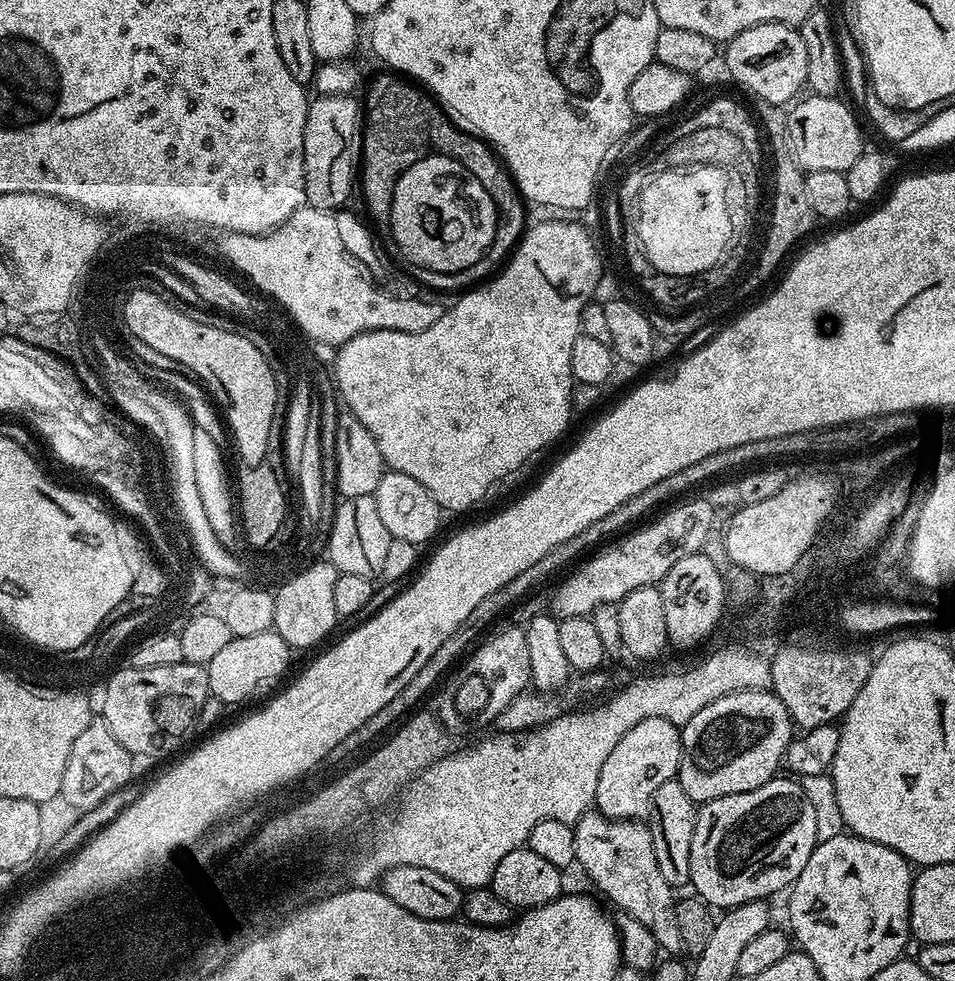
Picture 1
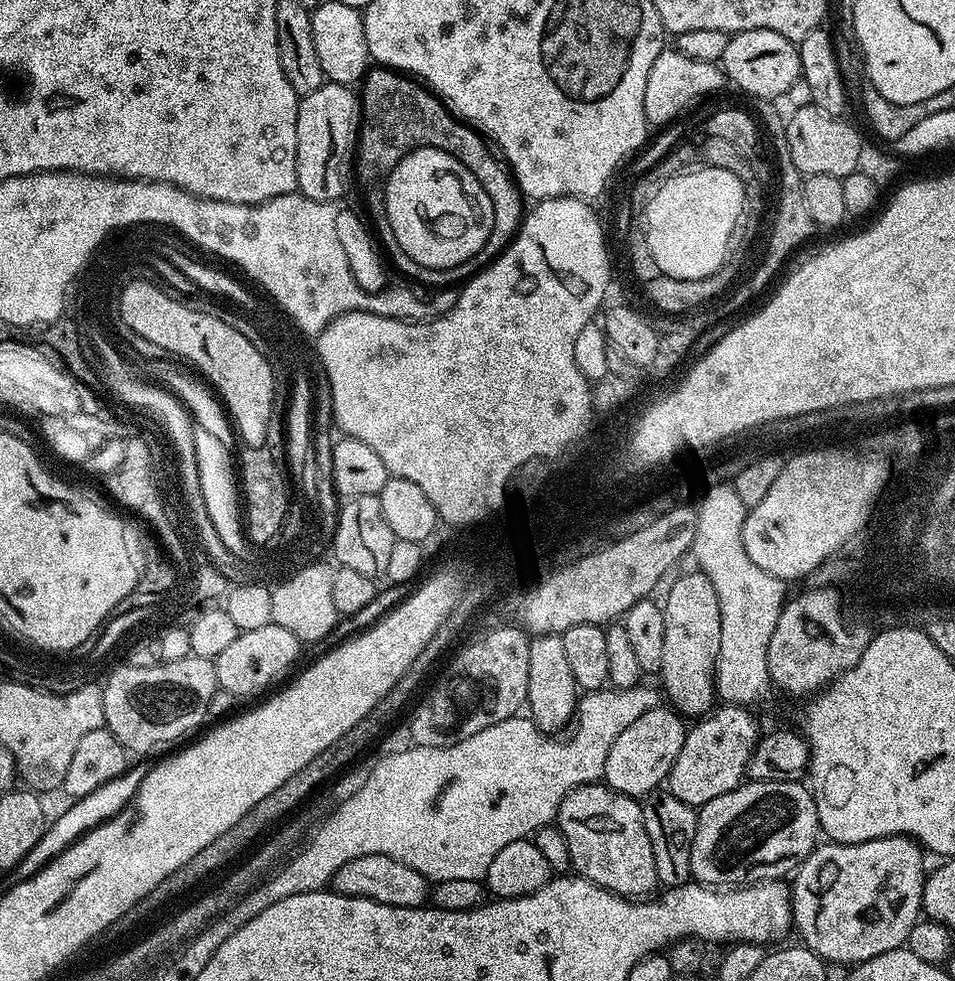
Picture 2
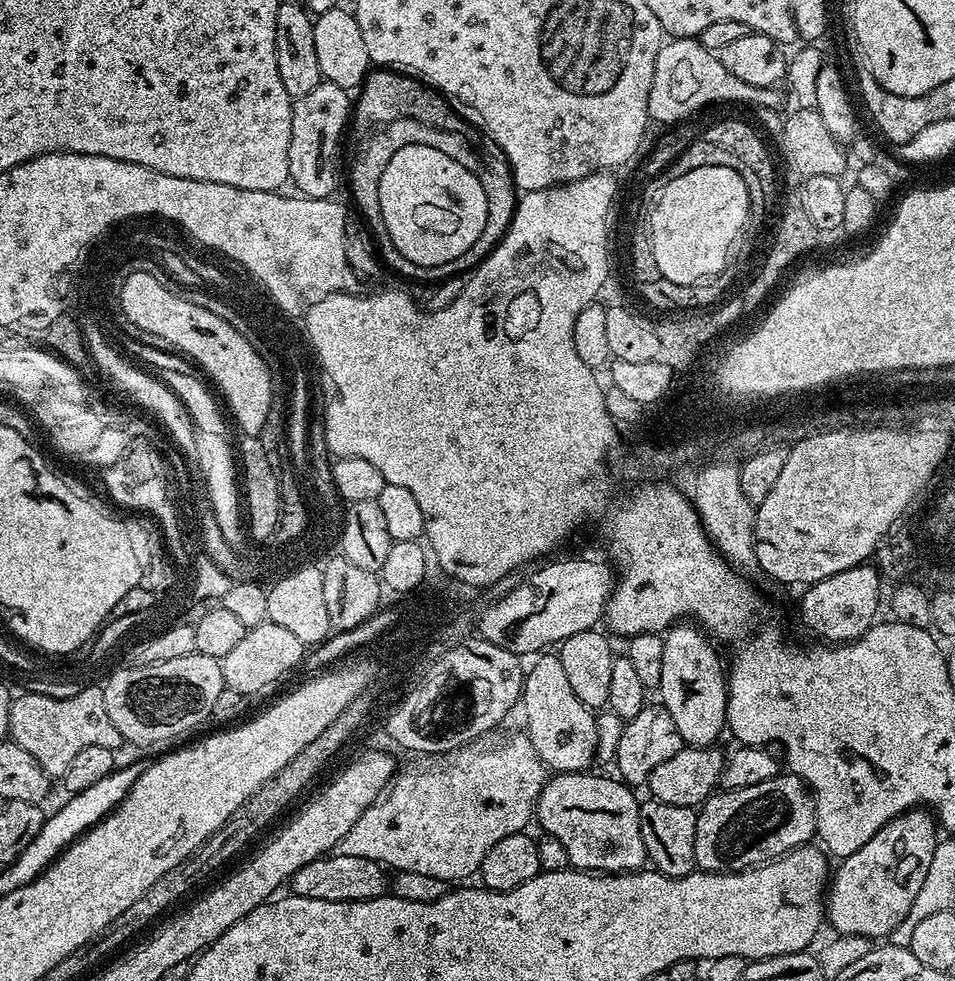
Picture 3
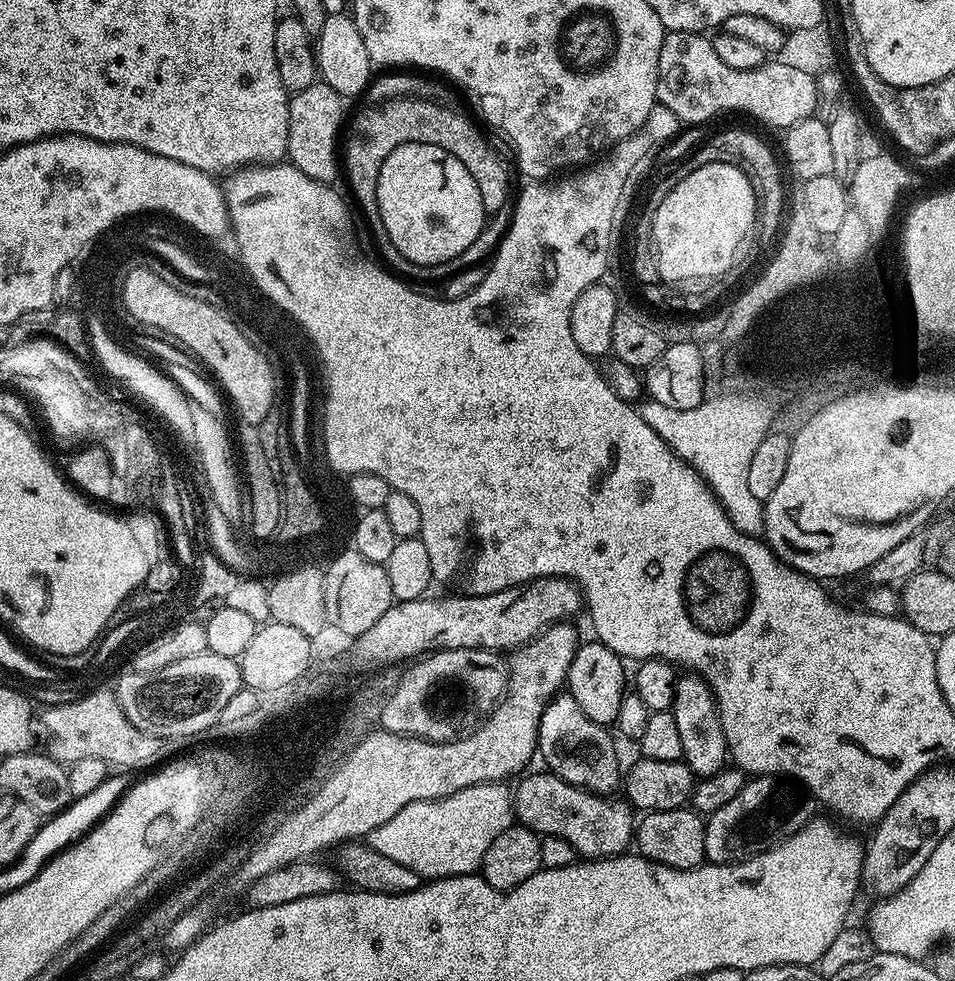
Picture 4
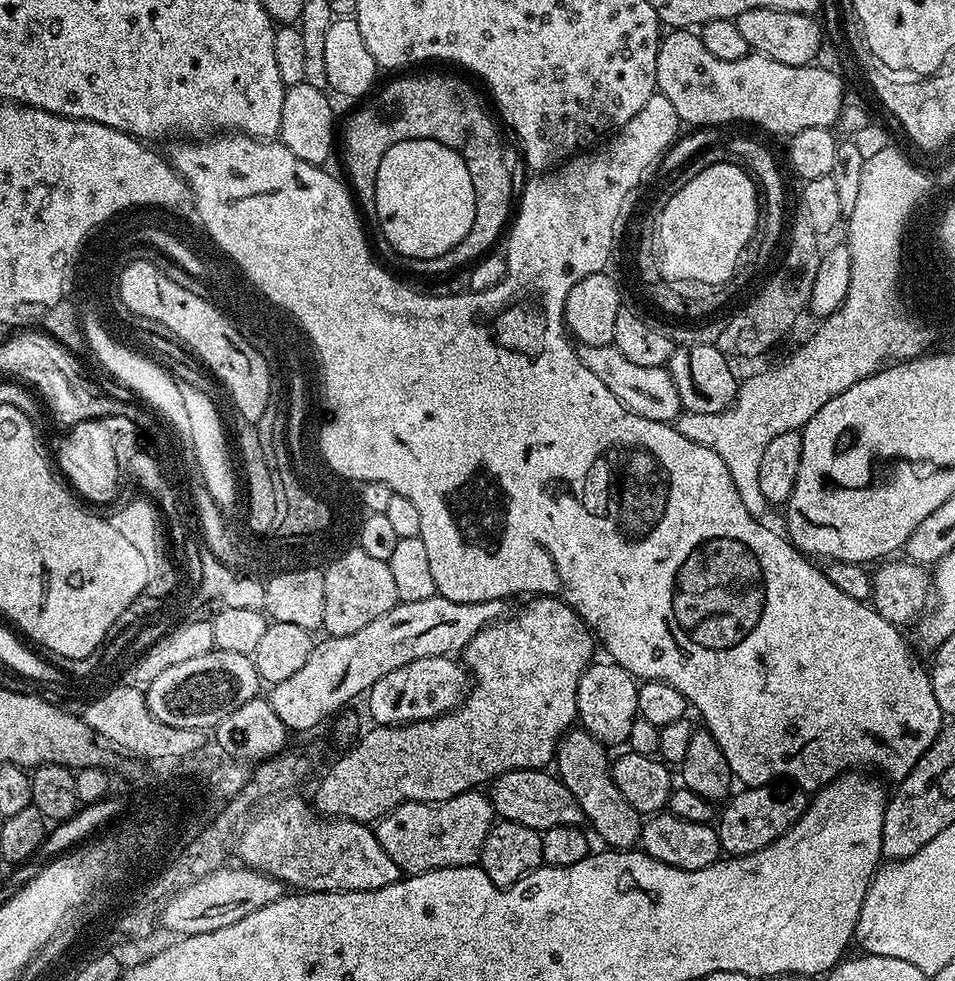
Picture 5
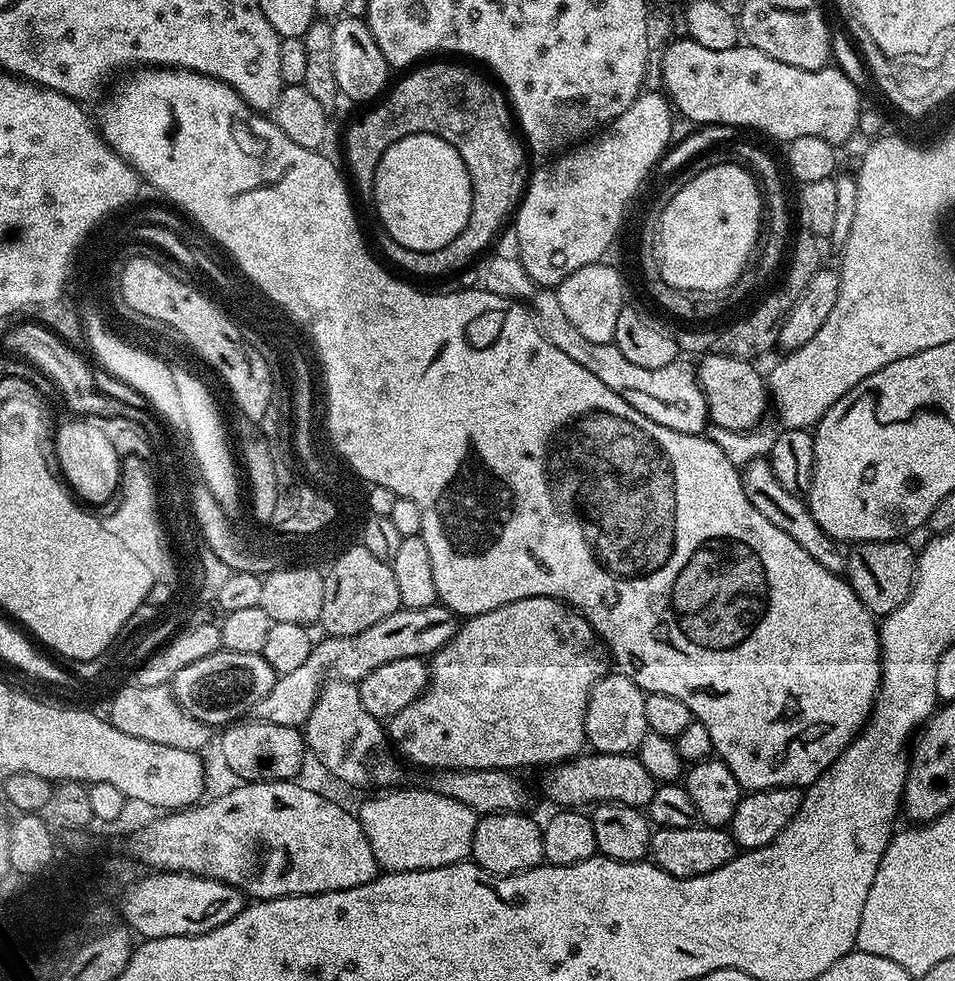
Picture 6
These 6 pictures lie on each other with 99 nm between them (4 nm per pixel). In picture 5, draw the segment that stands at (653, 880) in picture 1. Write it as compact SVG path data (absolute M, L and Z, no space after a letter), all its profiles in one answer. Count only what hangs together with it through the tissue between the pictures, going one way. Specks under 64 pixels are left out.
M519 768L513 772L504 772L491 781L490 799L492 811L500 820L518 822L537 830L554 826L579 825L584 820L580 803L566 790L566 786L551 771L538 768Z

